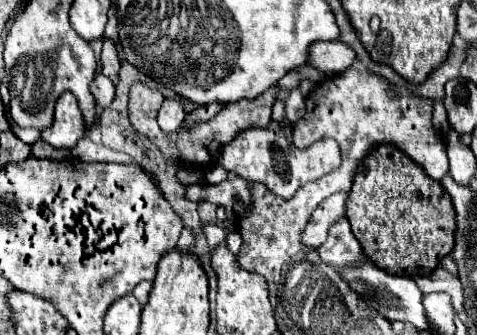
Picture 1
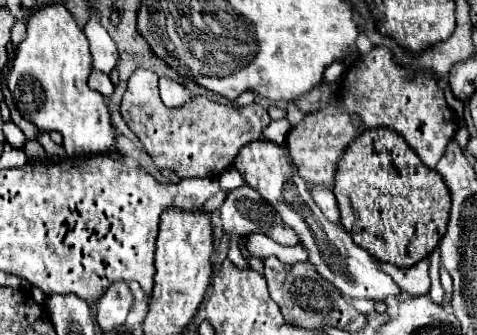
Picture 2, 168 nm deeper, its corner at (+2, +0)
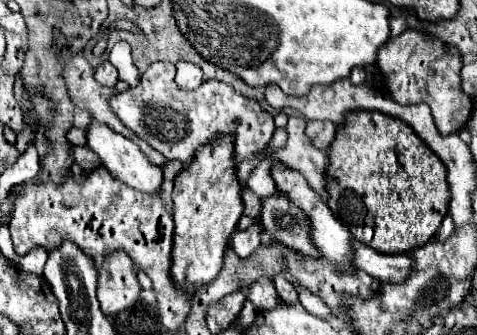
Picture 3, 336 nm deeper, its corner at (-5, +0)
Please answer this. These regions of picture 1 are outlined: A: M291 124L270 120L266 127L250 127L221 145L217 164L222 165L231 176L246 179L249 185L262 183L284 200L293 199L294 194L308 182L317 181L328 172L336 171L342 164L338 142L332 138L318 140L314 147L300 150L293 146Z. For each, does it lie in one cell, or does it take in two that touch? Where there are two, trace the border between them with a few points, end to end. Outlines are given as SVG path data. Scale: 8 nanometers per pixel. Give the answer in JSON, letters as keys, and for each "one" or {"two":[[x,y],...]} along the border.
{"A":"one"}

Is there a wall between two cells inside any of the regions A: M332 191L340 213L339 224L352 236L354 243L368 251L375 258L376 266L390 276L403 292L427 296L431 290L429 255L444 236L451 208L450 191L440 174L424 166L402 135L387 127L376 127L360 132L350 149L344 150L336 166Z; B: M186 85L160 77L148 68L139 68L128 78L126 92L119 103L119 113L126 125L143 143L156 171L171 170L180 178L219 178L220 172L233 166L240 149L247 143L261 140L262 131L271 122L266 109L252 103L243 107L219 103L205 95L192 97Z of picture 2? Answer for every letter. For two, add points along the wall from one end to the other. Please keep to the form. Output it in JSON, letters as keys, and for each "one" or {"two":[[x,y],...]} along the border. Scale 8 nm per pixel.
{"A":{"two":[[428,258],[421,258],[411,266],[403,267],[377,258],[375,259]]},"B":{"two":[[159,78],[158,94],[166,106],[179,106],[191,96]]}}

